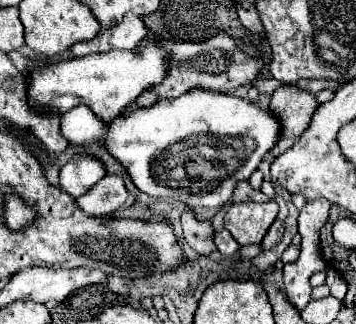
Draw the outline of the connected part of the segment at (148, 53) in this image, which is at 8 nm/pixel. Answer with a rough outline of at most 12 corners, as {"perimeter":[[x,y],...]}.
{"perimeter":[[110,50],[32,70],[28,104],[112,122],[162,82],[170,52]]}

